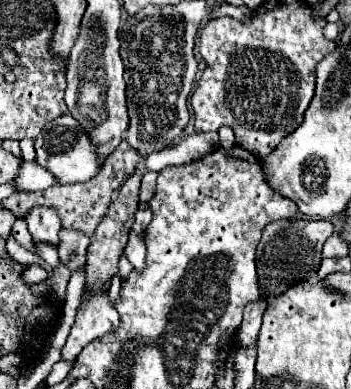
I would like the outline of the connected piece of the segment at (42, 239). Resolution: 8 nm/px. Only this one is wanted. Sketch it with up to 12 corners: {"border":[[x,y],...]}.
{"border":[[32,208],[26,222],[36,244],[58,246],[52,208]]}

